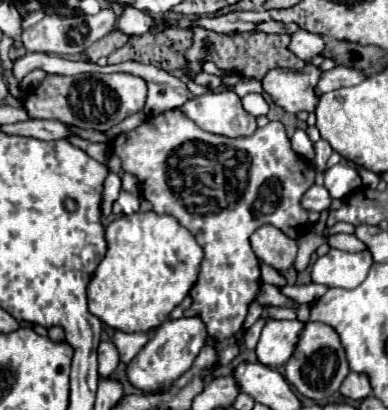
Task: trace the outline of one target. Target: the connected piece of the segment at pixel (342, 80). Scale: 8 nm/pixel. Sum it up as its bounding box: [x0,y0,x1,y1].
[317,66,367,94]

